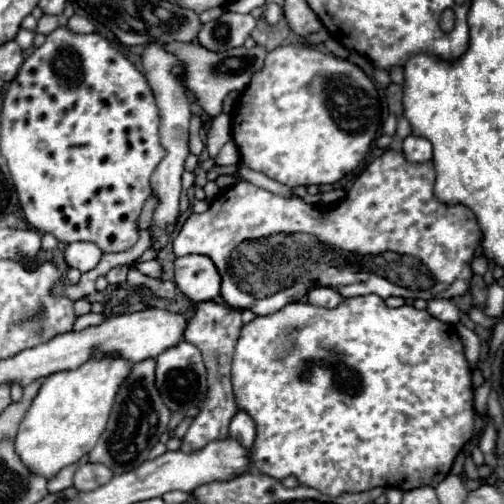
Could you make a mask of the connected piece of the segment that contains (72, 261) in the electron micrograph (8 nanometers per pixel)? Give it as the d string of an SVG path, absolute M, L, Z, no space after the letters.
M78 241L78 243L70 243L64 251L64 257L66 257L66 263L70 267L76 267L78 271L86 273L90 269L94 269L102 257L102 251L96 243L84 243L84 241Z

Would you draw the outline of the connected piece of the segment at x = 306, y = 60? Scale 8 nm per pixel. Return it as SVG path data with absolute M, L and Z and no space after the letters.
M304 43L280 45L266 53L264 69L252 75L248 89L242 91L242 103L240 97L236 99L230 111L230 121L232 141L246 167L262 171L290 187L332 185L354 171L368 153L380 127L380 101L374 83L358 65Z

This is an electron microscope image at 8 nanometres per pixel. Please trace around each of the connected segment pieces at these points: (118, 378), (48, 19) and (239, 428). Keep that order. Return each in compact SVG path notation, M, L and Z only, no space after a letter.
M106 353L102 359L92 357L78 369L52 373L40 387L16 435L16 453L22 457L24 465L50 479L62 467L78 463L88 455L106 427L114 397L130 369L130 361L124 361L116 353Z
M44 15L40 21L38 21L38 27L36 27L36 33L52 33L56 27L60 25L60 19L56 15Z
M238 409L236 417L232 417L232 421L230 421L230 437L240 441L246 449L252 447L254 437L256 437L256 425L254 425L252 417L246 411Z

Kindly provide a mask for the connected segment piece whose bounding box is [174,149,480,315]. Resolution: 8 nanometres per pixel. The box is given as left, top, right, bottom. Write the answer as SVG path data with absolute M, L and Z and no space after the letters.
M388 149L388 151L384 151L378 159L374 159L374 161L368 165L368 169L354 181L352 189L348 191L346 199L340 201L340 205L328 205L328 207L322 207L322 211L316 209L316 207L312 207L312 205L308 205L308 203L304 203L300 197L286 199L286 197L274 195L274 193L270 193L270 191L266 191L266 189L260 189L260 187L256 187L256 185L250 185L250 183L246 183L246 181L238 181L234 187L230 187L230 189L226 189L222 195L218 195L218 197L210 203L208 211L204 211L204 213L192 213L192 215L186 219L186 223L182 225L180 233L178 233L176 239L174 239L174 253L176 253L178 257L190 255L190 253L210 257L210 259L214 261L218 273L220 273L220 277L222 277L222 287L220 287L222 299L224 299L230 307L234 307L234 309L240 309L240 311L242 311L242 309L252 309L254 315L270 315L270 313L282 309L282 307L288 305L288 303L300 301L300 299L302 299L312 287L316 287L318 283L322 283L322 285L328 285L328 283L332 285L332 283L336 283L336 279L330 279L330 273L328 273L330 267L338 267L338 271L340 271L340 269L348 269L348 271L360 275L360 273L362 273L362 267L366 265L366 279L364 279L364 281L356 281L356 277L354 277L352 283L370 283L370 287L376 289L376 291L372 291L372 293L376 293L376 295L382 297L382 299L386 299L386 297L390 297L390 295L404 297L404 299L426 299L426 301L432 299L432 297L434 297L434 299L452 299L452 297L458 297L458 295L462 295L462 293L468 291L468 285L470 285L470 279L472 279L470 261L472 261L474 251L476 251L476 247L478 247L478 243L480 243L480 229L478 229L478 223L476 223L474 213L472 213L468 207L464 207L464 205L452 205L452 207L450 207L450 205L440 203L440 201L434 197L434 193L432 193L434 177L436 177L436 173L434 173L434 167L432 167L430 161L428 161L428 163L408 163L400 151Z

